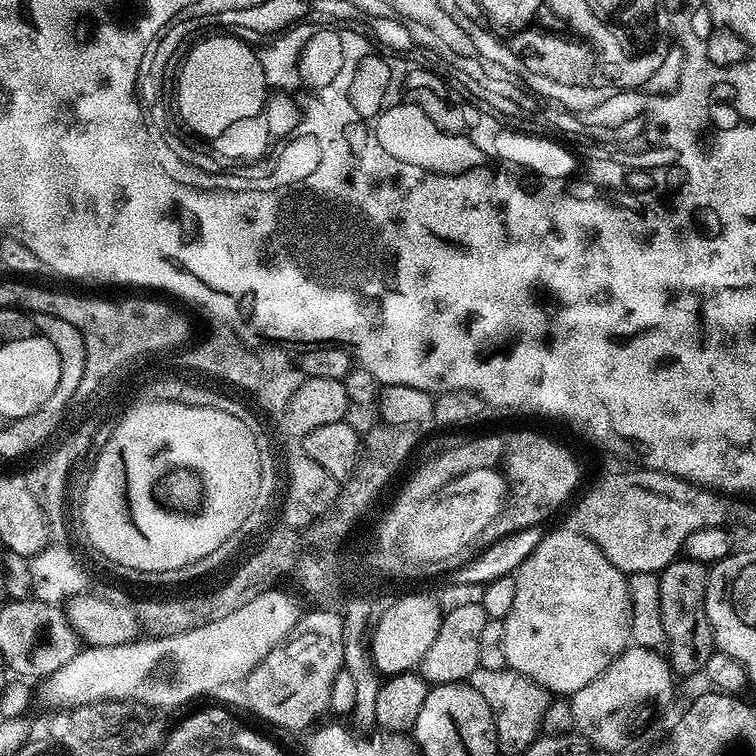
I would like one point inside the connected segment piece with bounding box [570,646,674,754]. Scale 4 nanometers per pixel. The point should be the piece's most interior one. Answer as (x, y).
(605, 711)

